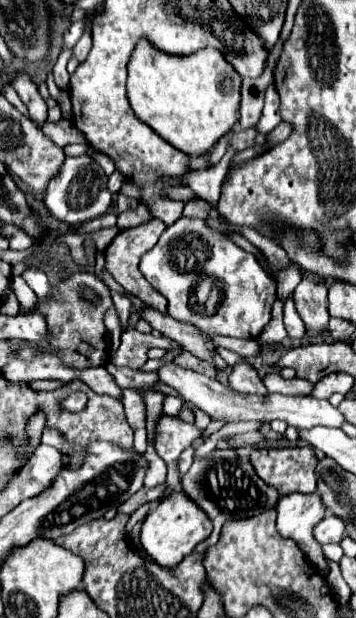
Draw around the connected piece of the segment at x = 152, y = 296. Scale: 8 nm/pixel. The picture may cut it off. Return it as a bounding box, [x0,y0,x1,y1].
[105,219,167,315]

